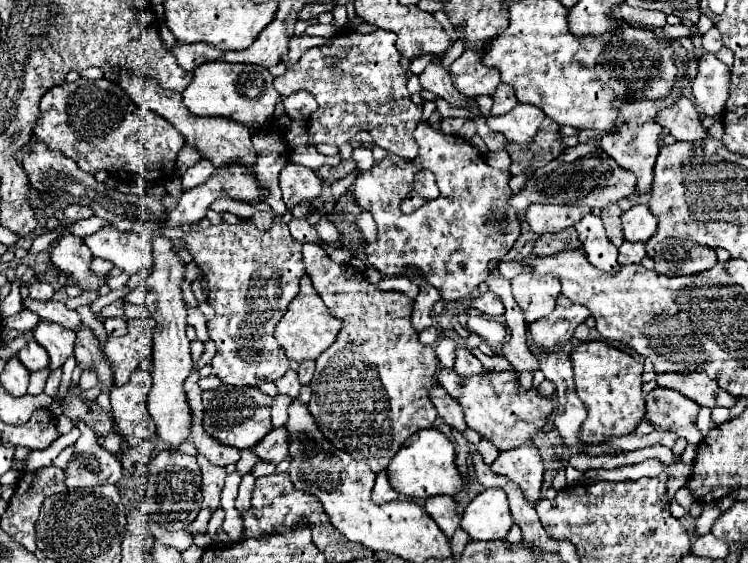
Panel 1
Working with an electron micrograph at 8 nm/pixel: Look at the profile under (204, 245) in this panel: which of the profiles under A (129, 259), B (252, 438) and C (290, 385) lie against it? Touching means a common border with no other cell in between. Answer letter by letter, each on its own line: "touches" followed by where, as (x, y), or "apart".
A: apart
B: touches (236, 385)
C: touches (282, 375)

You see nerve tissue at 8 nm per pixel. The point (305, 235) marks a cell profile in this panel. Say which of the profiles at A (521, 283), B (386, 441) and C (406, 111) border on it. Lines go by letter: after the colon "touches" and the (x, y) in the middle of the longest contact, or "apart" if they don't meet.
A: apart
B: touches (311, 242)
C: apart

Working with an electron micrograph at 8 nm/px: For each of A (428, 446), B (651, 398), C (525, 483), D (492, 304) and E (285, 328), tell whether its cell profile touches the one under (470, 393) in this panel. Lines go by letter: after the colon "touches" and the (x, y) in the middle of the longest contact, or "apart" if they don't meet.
A: apart
B: apart
C: touches (516, 445)
D: apart
E: apart

